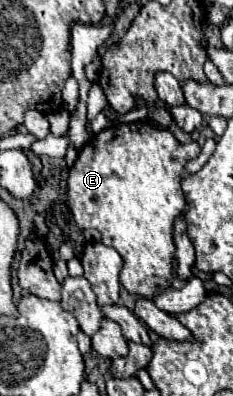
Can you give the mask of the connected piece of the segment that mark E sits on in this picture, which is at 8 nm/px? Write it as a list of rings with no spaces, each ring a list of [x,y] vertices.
[[[131,123],[113,125],[101,131],[93,141],[85,143],[79,151],[77,163],[69,171],[67,195],[73,219],[79,229],[97,229],[101,233],[101,243],[113,247],[125,261],[121,271],[121,285],[141,297],[157,297],[169,287],[175,271],[175,243],[173,243],[173,223],[175,217],[185,209],[185,193],[181,189],[181,179],[185,175],[185,163],[199,155],[199,143],[181,145],[171,131],[159,129],[153,123]]]

